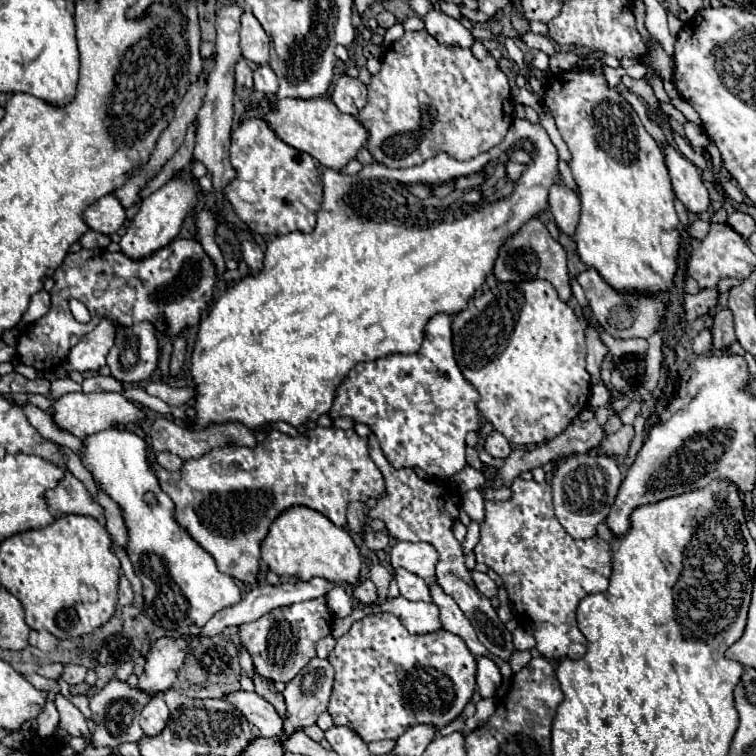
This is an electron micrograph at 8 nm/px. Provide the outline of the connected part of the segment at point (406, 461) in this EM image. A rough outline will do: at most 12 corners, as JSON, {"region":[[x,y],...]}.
{"region":[[450,316],[416,354],[360,362],[328,416],[394,468],[450,478],[480,428]]}

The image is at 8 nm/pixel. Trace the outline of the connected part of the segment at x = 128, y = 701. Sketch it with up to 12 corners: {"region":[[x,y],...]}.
{"region":[[112,680],[90,700],[94,746],[140,742],[150,698]]}

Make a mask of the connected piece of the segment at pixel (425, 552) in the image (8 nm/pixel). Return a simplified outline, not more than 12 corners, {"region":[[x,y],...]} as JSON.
{"region":[[396,542],[394,568],[434,578],[438,550],[428,542]]}

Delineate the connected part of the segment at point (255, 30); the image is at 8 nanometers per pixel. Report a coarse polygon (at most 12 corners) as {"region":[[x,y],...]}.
{"region":[[250,10],[242,14],[240,48],[254,64],[268,64],[270,38]]}

